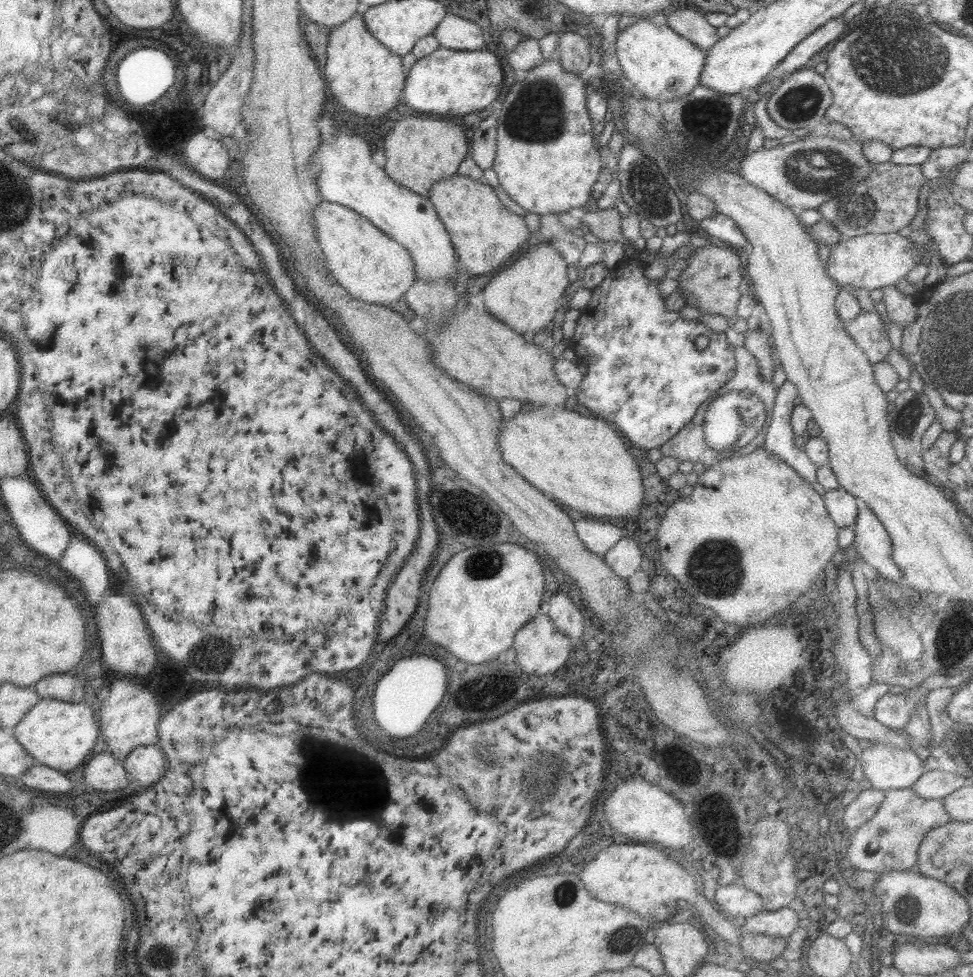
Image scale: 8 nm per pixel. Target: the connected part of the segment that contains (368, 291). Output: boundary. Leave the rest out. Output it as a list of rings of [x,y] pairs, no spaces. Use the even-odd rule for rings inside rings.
[[[322,201],[312,215],[312,224],[330,276],[355,299],[390,307],[416,280],[410,252],[357,212],[340,204]]]

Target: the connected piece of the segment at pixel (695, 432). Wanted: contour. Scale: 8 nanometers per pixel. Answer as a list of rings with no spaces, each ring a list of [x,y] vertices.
[[[704,408],[698,409],[687,426],[680,429],[659,448],[662,454],[671,456],[679,462],[700,462],[705,467],[710,467],[719,460],[728,459],[728,455],[724,452],[720,454],[704,442],[704,414]]]

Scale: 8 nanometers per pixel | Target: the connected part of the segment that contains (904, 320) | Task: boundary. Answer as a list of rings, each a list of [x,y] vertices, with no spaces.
[[[896,285],[881,288],[882,302],[886,306],[884,314],[888,314],[888,319],[892,321],[894,327],[904,330],[906,325],[914,323],[918,317],[919,302],[912,295],[906,295],[898,291]]]

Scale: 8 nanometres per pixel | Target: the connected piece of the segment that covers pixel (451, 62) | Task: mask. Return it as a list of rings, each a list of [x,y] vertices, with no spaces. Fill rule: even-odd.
[[[438,47],[428,56],[417,60],[408,70],[399,102],[418,112],[440,114],[443,118],[482,113],[492,108],[502,92],[503,82],[504,70],[494,52],[486,48],[455,51]]]

